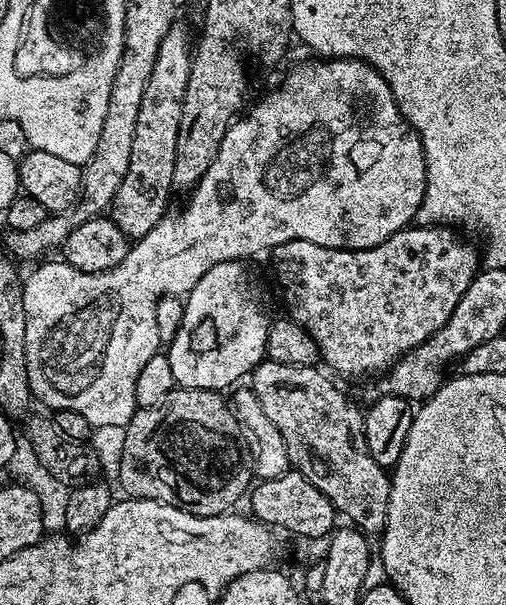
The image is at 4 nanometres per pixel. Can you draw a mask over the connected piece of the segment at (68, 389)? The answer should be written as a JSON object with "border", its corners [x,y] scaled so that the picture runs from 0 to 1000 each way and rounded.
{"border":[[[617,96],[617,101],[613,101],[613,102],[611,102],[611,106],[593,106],[593,107],[589,107],[589,109],[587,109],[587,112],[585,112],[585,114],[581,114],[581,116],[579,116],[579,119],[577,119],[577,121],[573,121],[573,122],[571,122],[571,126],[569,126],[569,127],[565,127],[565,129],[563,129],[563,132],[561,132],[561,134],[557,134],[557,136],[555,136],[555,139],[553,139],[553,147],[549,147],[549,149],[547,149],[547,152],[538,152],[538,154],[534,154],[534,155],[532,155],[532,159],[530,159],[530,160],[526,160],[526,162],[524,162],[524,165],[514,165],[514,167],[510,167],[510,169],[508,169],[508,172],[506,172],[506,174],[502,174],[502,172],[504,172],[504,170],[500,170],[500,172],[498,172],[498,174],[496,174],[496,177],[492,177],[492,179],[490,179],[490,180],[488,180],[488,183],[484,183],[484,185],[482,185],[482,187],[480,187],[480,190],[476,190],[476,192],[474,192],[474,193],[472,193],[472,197],[468,197],[468,200],[466,200],[466,203],[462,203],[462,205],[458,205],[458,207],[455,207],[455,210],[453,210],[453,212],[451,212],[451,220],[449,220],[449,221],[447,221],[447,228],[439,228],[439,241],[431,241],[431,261],[423,261],[423,268],[415,268],[415,281],[407,281],[407,288],[399,288],[399,294],[397,294],[397,296],[395,296],[395,301],[393,301],[393,304],[389,304],[389,306],[387,306],[387,309],[385,309],[385,311],[381,311],[381,312],[379,312],[379,316],[377,316],[377,319],[375,319],[375,322],[374,322],[374,324],[372,324],[372,326],[370,326],[370,329],[366,329],[366,331],[372,331],[372,329],[374,329],[374,331],[372,331],[372,332],[368,332],[368,334],[366,334],[366,337],[364,337],[364,345],[360,345],[360,347],[358,347],[358,350],[348,350],[348,352],[344,352],[344,350],[346,350],[346,349],[342,349],[342,350],[340,350],[340,352],[338,352],[338,354],[328,354],[328,355],[324,355],[324,357],[322,357],[322,359],[320,359],[320,360],[318,360],[318,364],[316,364],[316,365],[314,365],[314,367],[312,367],[312,374],[304,374],[304,380],[296,380],[296,387],[289,387],[289,388],[287,388],[287,390],[285,390],[285,392],[281,392],[281,395],[279,395],[279,397],[273,397],[273,398],[267,398],[267,402],[263,402],[263,403],[261,403],[261,405],[259,405],[259,408],[255,408],[255,412],[253,412],[253,418],[251,418],[251,420],[249,420],[249,426],[241,426],[241,433],[233,433],[233,440],[225,440],[225,441],[223,441],[223,443],[221,443],[221,448],[217,448],[217,450],[164,450],[164,448],[162,448],[162,446],[154,446],[154,445],[152,445],[152,443],[148,443],[148,441],[146,441],[146,440],[138,440],[138,438],[136,438],[136,436],[132,436],[132,433],[117,433],[117,435],[119,435],[119,436],[87,436],[87,435],[81,435],[81,436],[79,436],[79,438],[77,438],[77,440],[71,440],[71,441],[79,441],[79,440],[81,440],[81,443],[71,443],[71,445],[67,445],[67,446],[65,446],[65,450],[63,450],[63,451],[59,451],[59,453],[57,453],[57,451],[53,451],[53,456],[51,456],[51,461],[49,461],[49,464],[47,464],[47,504],[49,504],[49,506],[51,506],[51,612],[53,612],[53,613],[55,613],[55,636],[57,636],[57,638],[59,638],[59,640],[61,640],[61,641],[63,641],[63,651],[65,651],[65,656],[69,656],[69,660],[71,660],[71,661],[73,661],[73,663],[77,663],[77,666],[79,666],[79,661],[81,661],[81,664],[83,664],[83,666],[87,666],[87,668],[97,668],[97,671],[99,671],[99,673],[103,673],[103,678],[146,678],[146,679],[148,679],[148,681],[152,681],[152,683],[154,683],[154,684],[162,684],[162,691],[170,691],[170,698],[178,698],[178,699],[180,699],[180,701],[182,701],[182,702],[186,702],[186,704],[188,704],[188,706],[190,706],[190,707],[192,707],[192,709],[198,709],[198,707],[231,707],[231,711],[237,711],[237,709],[243,709],[243,707],[245,707],[245,706],[247,706],[247,704],[249,704],[249,702],[251,702],[251,701],[253,701],[253,699],[255,699],[255,698],[259,698],[259,694],[261,694],[261,686],[263,686],[263,684],[265,684],[265,683],[269,683],[269,678],[271,678],[271,671],[269,671],[269,653],[267,653],[267,651],[265,651],[265,638],[267,638],[267,636],[269,636],[269,633],[271,633],[271,631],[273,631],[273,617],[275,617],[275,615],[279,615],[279,613],[281,613],[281,605],[289,605],[289,598],[296,598],[296,592],[304,592],[304,585],[306,585],[306,583],[308,583],[308,582],[314,582],[314,580],[318,580],[318,575],[320,575],[320,564],[318,564],[318,559],[316,559],[316,554],[314,554],[314,552],[312,552],[312,519],[310,519],[310,517],[308,517],[308,514],[310,514],[310,512],[312,512],[312,499],[314,499],[314,498],[316,498],[316,496],[318,496],[318,493],[322,493],[322,489],[354,489],[354,491],[362,491],[362,489],[364,489],[364,488],[366,488],[366,486],[368,486],[368,484],[370,484],[370,483],[374,483],[374,481],[375,481],[375,479],[383,479],[383,473],[391,473],[391,460],[399,460],[399,453],[407,453],[407,446],[415,446],[415,440],[431,440],[431,433],[455,433],[455,431],[457,431],[457,430],[480,430],[480,431],[488,431],[488,430],[490,430],[490,428],[492,428],[492,425],[490,425],[490,423],[506,423],[506,421],[510,421],[510,420],[512,420],[512,417],[522,417],[522,415],[526,415],[526,413],[528,413],[528,410],[530,410],[530,415],[532,415],[532,413],[543,413],[543,412],[545,412],[545,408],[547,408],[547,407],[549,407],[549,405],[553,405],[553,403],[563,403],[563,402],[565,402],[565,400],[573,400],[573,398],[575,398],[575,397],[603,397],[603,398],[605,398],[605,400],[621,400],[621,402],[623,402],[623,403],[626,403],[626,405],[628,405],[628,407],[644,407],[644,408],[646,408],[646,410],[729,410],[729,408],[731,408],[731,407],[747,407],[747,405],[749,405],[749,403],[753,403],[753,402],[755,402],[755,400],[763,400],[763,393],[771,393],[771,392],[773,392],[773,390],[777,390],[777,387],[781,387],[781,385],[783,385],[783,383],[791,383],[791,382],[792,382],[792,380],[796,380],[796,379],[798,379],[798,377],[804,377],[804,375],[808,375],[808,372],[812,372],[812,370],[814,370],[814,369],[816,369],[816,365],[820,365],[820,360],[822,360],[822,349],[826,349],[826,345],[830,345],[830,342],[832,342],[832,340],[834,340],[834,334],[836,334],[836,332],[838,332],[838,322],[840,322],[840,321],[842,321],[842,261],[840,261],[840,260],[838,260],[838,243],[836,243],[836,241],[834,241],[834,235],[832,235],[832,233],[830,233],[830,223],[828,223],[828,221],[824,221],[824,220],[822,220],[822,218],[820,218],[820,215],[818,215],[818,213],[814,213],[814,212],[812,212],[812,210],[810,210],[810,207],[806,207],[806,198],[804,198],[804,195],[802,195],[802,193],[798,193],[798,190],[794,190],[794,188],[792,188],[792,185],[791,185],[791,183],[789,183],[789,182],[787,182],[787,175],[785,175],[785,174],[783,174],[783,170],[781,170],[781,169],[779,169],[779,155],[777,155],[777,154],[775,154],[775,150],[773,150],[773,149],[771,149],[771,142],[769,142],[769,140],[767,140],[767,137],[765,137],[765,136],[763,136],[763,129],[755,129],[755,122],[747,122],[747,116],[739,116],[739,109],[731,109],[731,107],[729,107],[729,106],[719,106],[719,104],[717,104],[717,102],[715,102],[715,101],[713,101],[713,99],[684,99],[684,98],[678,98],[678,96]]]}

